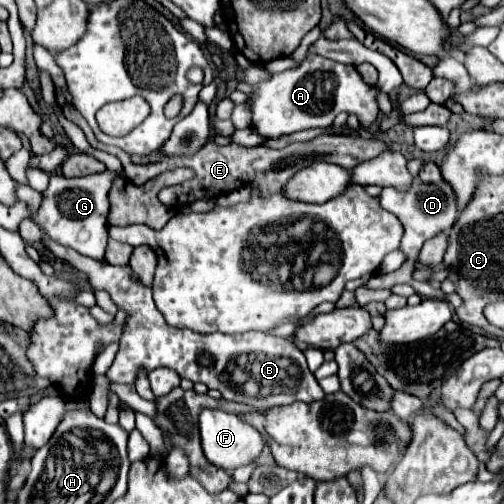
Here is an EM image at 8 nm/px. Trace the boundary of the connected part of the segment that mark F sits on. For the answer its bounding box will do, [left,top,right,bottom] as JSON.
[200,409,266,473]

